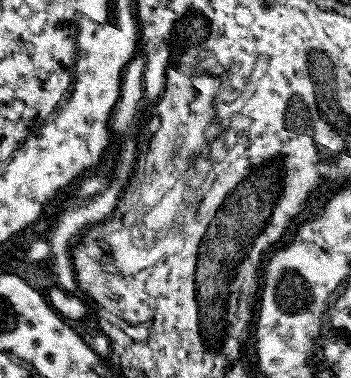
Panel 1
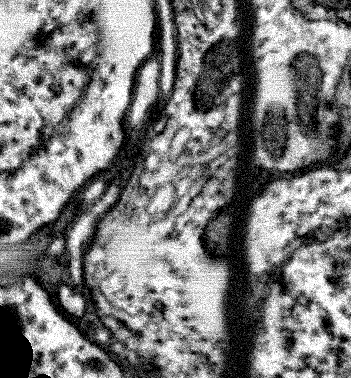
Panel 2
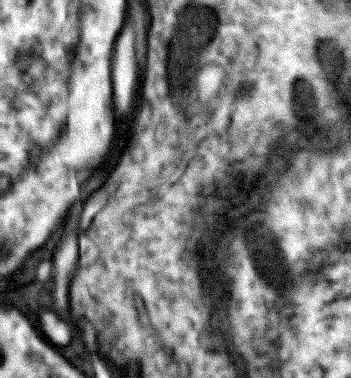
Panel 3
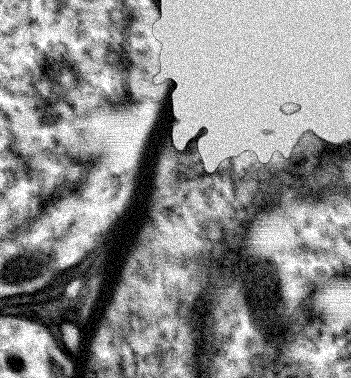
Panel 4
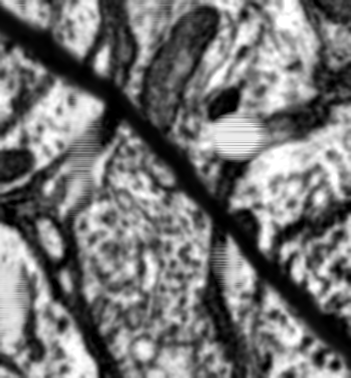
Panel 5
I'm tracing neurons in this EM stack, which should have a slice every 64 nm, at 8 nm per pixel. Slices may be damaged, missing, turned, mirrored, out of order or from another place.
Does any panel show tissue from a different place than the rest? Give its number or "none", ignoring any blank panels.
none

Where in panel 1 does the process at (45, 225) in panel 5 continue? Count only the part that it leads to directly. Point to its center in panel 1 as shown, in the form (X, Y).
(69, 306)

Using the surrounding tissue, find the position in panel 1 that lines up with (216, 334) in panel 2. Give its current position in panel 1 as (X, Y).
(191, 360)

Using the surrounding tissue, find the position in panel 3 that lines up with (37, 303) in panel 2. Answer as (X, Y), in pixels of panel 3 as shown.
(22, 332)

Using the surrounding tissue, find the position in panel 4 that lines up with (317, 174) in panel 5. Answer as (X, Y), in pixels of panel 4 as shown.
(331, 226)

